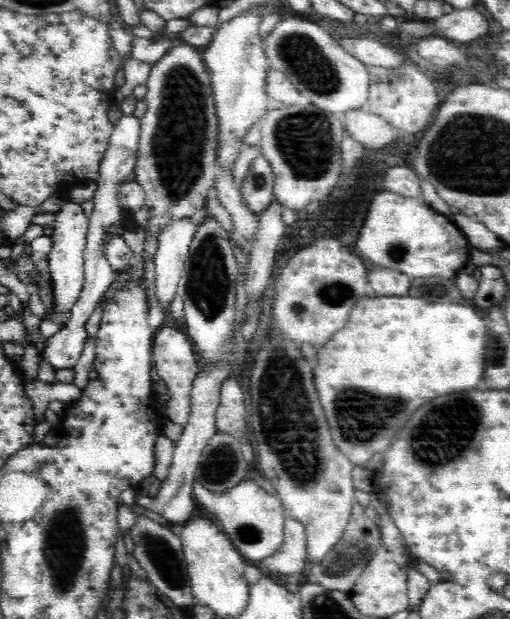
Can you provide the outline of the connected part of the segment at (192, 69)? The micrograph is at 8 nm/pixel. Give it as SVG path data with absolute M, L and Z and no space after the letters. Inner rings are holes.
M180 40L180 44L173 47L166 55L162 56L160 60L154 62L150 74L148 74L148 80L146 80L145 85L147 86L146 96L144 101L146 101L146 112L144 116L140 119L140 142L138 142L138 158L136 158L136 166L134 166L133 173L135 174L134 181L138 182L145 191L144 205L150 209L150 220L148 220L148 226L145 227L146 239L150 238L152 235L157 235L157 240L161 230L164 225L169 220L181 219L184 217L191 217L195 212L199 210L204 210L205 204L207 203L208 189L212 188L215 183L215 179L218 174L218 166L216 166L216 154L219 150L219 118L216 116L215 98L213 97L213 90L211 87L211 78L205 63L203 62L203 57L200 52L196 50L196 47L192 47Z

